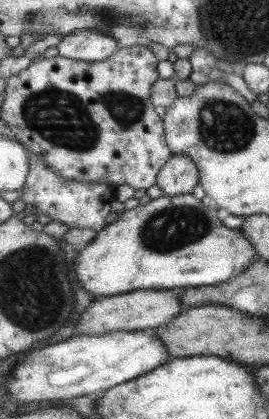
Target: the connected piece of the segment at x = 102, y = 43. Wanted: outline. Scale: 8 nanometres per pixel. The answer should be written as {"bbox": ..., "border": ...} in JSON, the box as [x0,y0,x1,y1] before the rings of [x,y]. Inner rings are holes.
{"bbox":[57,29,119,62],"border":[[[83,29],[66,36],[57,47],[60,56],[86,62],[100,62],[112,57],[119,44],[110,35],[104,35],[103,31]]]}

